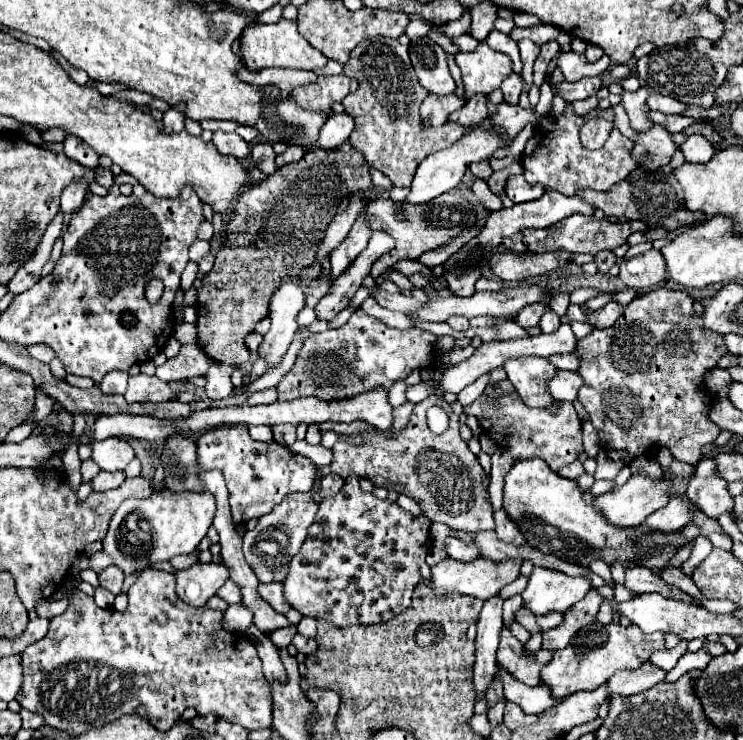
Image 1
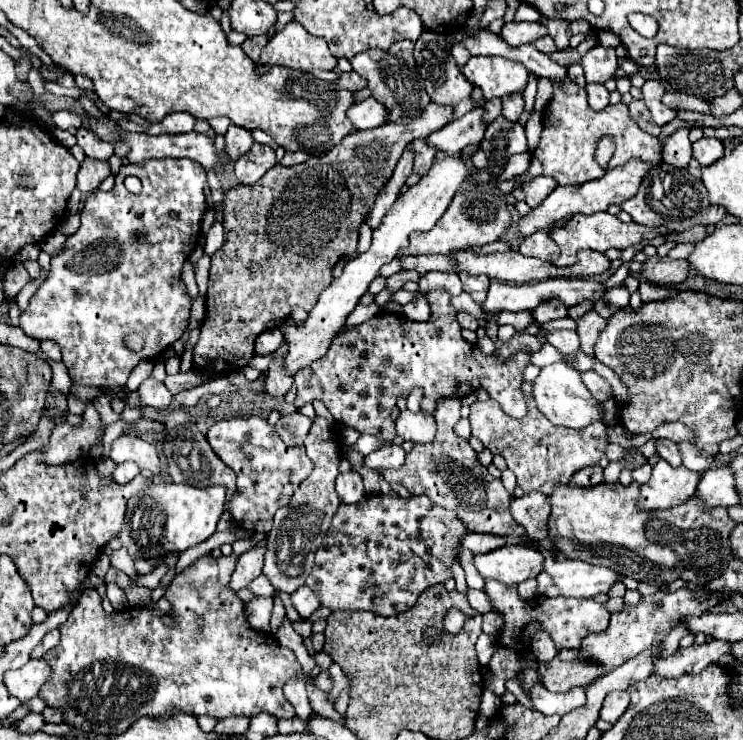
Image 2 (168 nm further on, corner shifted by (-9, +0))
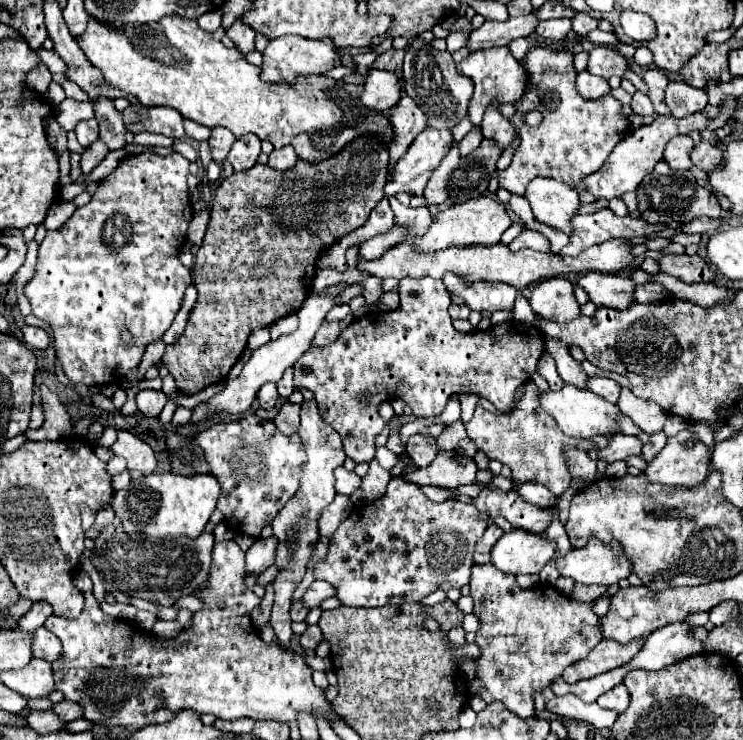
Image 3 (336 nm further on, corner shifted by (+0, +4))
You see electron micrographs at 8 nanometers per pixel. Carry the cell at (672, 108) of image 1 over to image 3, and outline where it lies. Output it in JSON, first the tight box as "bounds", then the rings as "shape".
{"bounds":[665,81,707,117],"shape":[[[683,81],[669,83],[665,89],[665,103],[671,109],[673,117],[687,117],[705,109],[707,93],[703,89],[693,89]]]}

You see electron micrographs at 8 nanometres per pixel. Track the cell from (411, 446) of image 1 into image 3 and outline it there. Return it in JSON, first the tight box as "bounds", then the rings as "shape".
{"bounds":[471,485,549,533],"shape":[[[495,485],[481,489],[479,497],[471,499],[471,503],[489,517],[493,523],[497,517],[505,517],[515,529],[523,529],[529,533],[541,533],[549,523],[549,509],[537,509],[527,505],[513,491],[501,491]]]}

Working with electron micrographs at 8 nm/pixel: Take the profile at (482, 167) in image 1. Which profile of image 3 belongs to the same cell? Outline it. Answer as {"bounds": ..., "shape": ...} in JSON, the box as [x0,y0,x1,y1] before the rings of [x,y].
{"bounds":[461,129,483,157],"shape":[[[471,129],[465,137],[463,137],[463,141],[461,141],[461,155],[463,157],[467,157],[467,155],[471,155],[479,145],[481,145],[481,141],[483,141],[483,135],[481,135],[481,131],[479,129]]]}

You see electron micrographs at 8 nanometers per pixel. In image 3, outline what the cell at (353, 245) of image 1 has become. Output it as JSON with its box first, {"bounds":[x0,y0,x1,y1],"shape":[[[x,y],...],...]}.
{"bounds":[389,95,427,163],"shape":[[[403,95],[399,105],[395,105],[393,111],[389,113],[395,133],[395,139],[389,145],[389,157],[393,163],[397,163],[407,153],[413,137],[417,137],[421,131],[427,129],[427,117],[407,95]]]}

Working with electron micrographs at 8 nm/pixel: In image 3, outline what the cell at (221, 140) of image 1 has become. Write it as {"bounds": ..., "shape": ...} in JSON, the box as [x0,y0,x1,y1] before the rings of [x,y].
{"bounds":[209,127,237,165],"shape":[[[215,127],[213,129],[213,133],[209,137],[209,147],[211,147],[211,155],[213,155],[215,163],[223,165],[223,161],[225,161],[225,157],[227,157],[227,153],[229,153],[235,139],[237,137],[225,127]]]}

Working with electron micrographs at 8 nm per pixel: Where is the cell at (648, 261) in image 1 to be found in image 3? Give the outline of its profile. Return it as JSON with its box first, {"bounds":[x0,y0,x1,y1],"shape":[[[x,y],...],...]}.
{"bounds":[657,255,713,283],"shape":[[[665,255],[657,259],[659,271],[665,275],[671,275],[685,283],[699,283],[699,281],[711,281],[713,271],[699,255]]]}

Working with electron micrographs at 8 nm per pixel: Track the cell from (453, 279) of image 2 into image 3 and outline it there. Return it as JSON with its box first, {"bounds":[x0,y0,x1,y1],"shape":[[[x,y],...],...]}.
{"bounds":[443,273,519,311],"shape":[[[445,273],[443,277],[445,287],[453,293],[469,301],[469,307],[473,311],[497,311],[497,309],[513,309],[513,301],[519,293],[519,289],[505,285],[505,283],[487,283],[487,281],[477,281],[477,283],[465,283],[459,275],[455,273]]]}

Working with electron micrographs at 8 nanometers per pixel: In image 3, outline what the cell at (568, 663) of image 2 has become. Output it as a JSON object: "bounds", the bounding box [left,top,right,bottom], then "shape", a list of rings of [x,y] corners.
{"bounds":[561,641,641,683],"shape":[[[599,641],[599,645],[585,659],[569,665],[561,677],[565,683],[577,683],[581,679],[595,677],[599,673],[625,665],[625,661],[631,661],[631,657],[637,653],[639,647],[641,647],[641,641],[633,641],[633,645],[617,645],[615,641]]]}

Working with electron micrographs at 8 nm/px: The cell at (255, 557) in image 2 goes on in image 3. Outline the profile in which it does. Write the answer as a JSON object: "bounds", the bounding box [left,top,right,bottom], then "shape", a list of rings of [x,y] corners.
{"bounds":[245,537,275,575],"shape":[[[273,537],[269,539],[257,539],[249,549],[247,549],[247,561],[245,561],[245,571],[247,575],[259,575],[263,573],[271,563],[273,563],[273,553],[275,553],[275,541]]]}

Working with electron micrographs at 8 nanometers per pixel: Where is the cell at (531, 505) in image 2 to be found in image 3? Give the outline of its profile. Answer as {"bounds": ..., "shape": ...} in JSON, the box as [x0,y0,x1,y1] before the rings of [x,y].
{"bounds":[515,483,557,509],"shape":[[[519,483],[515,493],[523,501],[527,501],[531,505],[537,505],[541,509],[547,509],[553,503],[557,503],[557,497],[553,493],[549,493],[549,489],[545,489],[545,485],[537,485],[537,483]]]}

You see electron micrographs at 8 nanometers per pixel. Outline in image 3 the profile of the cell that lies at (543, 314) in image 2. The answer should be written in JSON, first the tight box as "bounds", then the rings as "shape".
{"bounds":[529,279,581,323],"shape":[[[545,279],[535,285],[529,297],[529,305],[537,317],[569,323],[581,315],[579,305],[573,295],[573,285],[569,279]]]}

